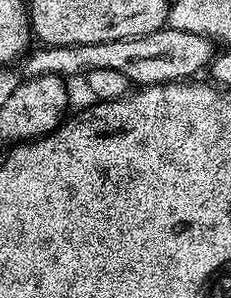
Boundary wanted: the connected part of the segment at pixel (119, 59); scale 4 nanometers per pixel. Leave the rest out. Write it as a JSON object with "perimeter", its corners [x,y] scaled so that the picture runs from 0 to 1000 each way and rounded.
{"perimeter":[[[723,84],[688,104],[580,124],[576,131],[515,131],[455,144],[320,144],[268,158],[160,154],[126,168],[82,201],[91,255],[143,265],[186,252],[377,255],[407,232],[494,232],[494,245],[528,245],[558,282],[658,292],[671,279],[771,279],[827,268],[866,235],[896,228],[926,195],[926,148],[918,134],[848,111],[788,111],[788,97],[753,97]]]}

